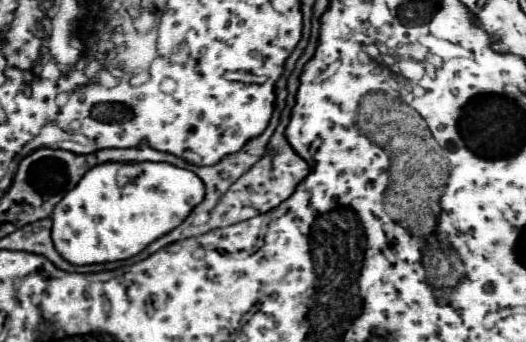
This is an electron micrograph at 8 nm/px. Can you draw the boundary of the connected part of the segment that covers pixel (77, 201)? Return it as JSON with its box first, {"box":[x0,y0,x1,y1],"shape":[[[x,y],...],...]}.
{"box":[51,162,205,264],"shape":[[[105,162],[91,168],[79,184],[53,208],[51,238],[55,250],[71,264],[99,264],[127,260],[153,240],[177,228],[203,200],[205,186],[191,172],[163,162],[143,162],[143,174],[125,186],[117,184],[121,164]]]}

